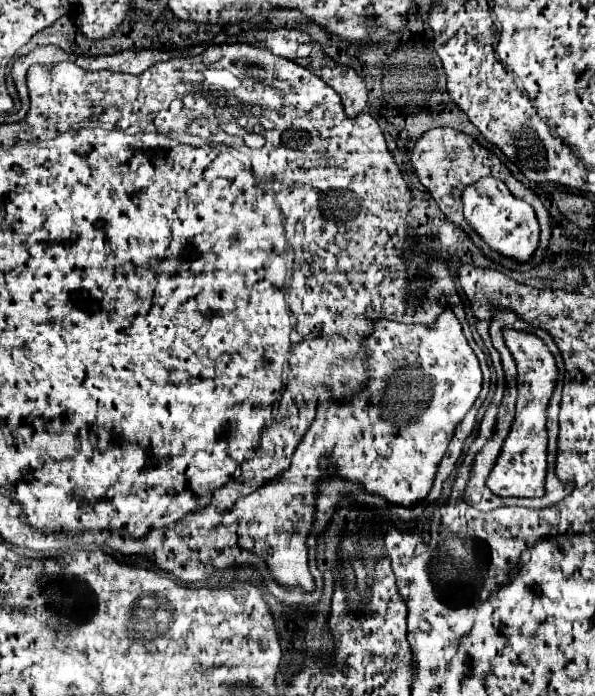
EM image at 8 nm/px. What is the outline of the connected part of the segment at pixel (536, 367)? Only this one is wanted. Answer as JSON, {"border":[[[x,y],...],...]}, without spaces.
{"border":[[[503,330],[505,344],[517,364],[517,410],[501,448],[501,454],[487,478],[487,488],[497,496],[545,496],[545,472],[547,472],[547,406],[553,396],[559,372],[555,366],[555,356],[549,352],[547,344],[529,332]]]}

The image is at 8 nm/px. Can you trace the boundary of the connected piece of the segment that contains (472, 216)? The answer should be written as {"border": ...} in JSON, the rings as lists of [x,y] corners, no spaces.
{"border":[[[481,178],[473,186],[467,186],[463,192],[463,204],[465,220],[493,250],[517,262],[527,262],[533,256],[539,246],[539,222],[535,212],[527,202],[515,198],[497,178]]]}

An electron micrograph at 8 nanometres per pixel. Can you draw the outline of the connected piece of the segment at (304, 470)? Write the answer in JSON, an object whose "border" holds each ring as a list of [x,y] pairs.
{"border":[[[445,310],[431,328],[423,324],[377,320],[377,336],[379,330],[385,330],[385,354],[369,354],[369,386],[361,392],[361,396],[347,404],[319,402],[317,416],[293,454],[291,468],[283,472],[279,480],[261,486],[257,492],[239,498],[235,504],[235,512],[239,516],[239,546],[265,556],[273,578],[283,586],[301,586],[307,592],[315,588],[307,568],[305,538],[313,528],[317,480],[323,474],[319,468],[321,460],[327,458],[333,472],[347,480],[361,482],[367,492],[379,494],[391,504],[411,506],[429,494],[437,466],[449,440],[453,438],[455,426],[463,420],[481,392],[479,360],[467,344],[461,324],[451,310]]]}

